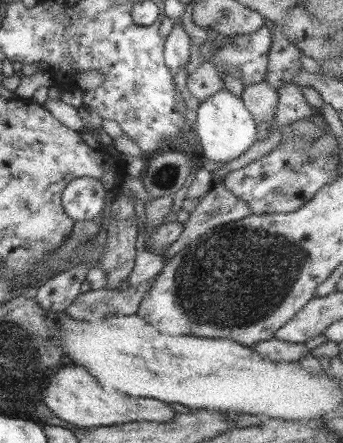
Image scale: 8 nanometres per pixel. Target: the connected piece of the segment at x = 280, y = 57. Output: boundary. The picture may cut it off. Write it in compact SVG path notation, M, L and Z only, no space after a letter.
M275 26L271 35L271 45L268 49L267 67L264 81L277 90L281 83L291 82L293 75L299 71L299 49L285 39L279 26Z

